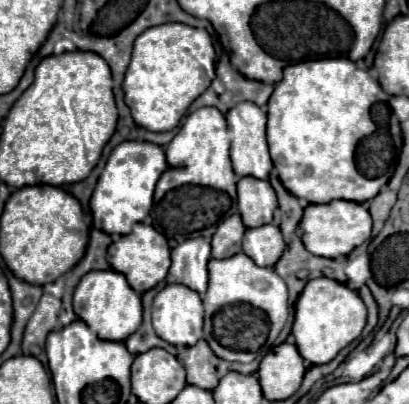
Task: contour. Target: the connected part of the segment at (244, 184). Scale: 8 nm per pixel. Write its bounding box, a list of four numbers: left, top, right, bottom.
[238,176,276,228]

